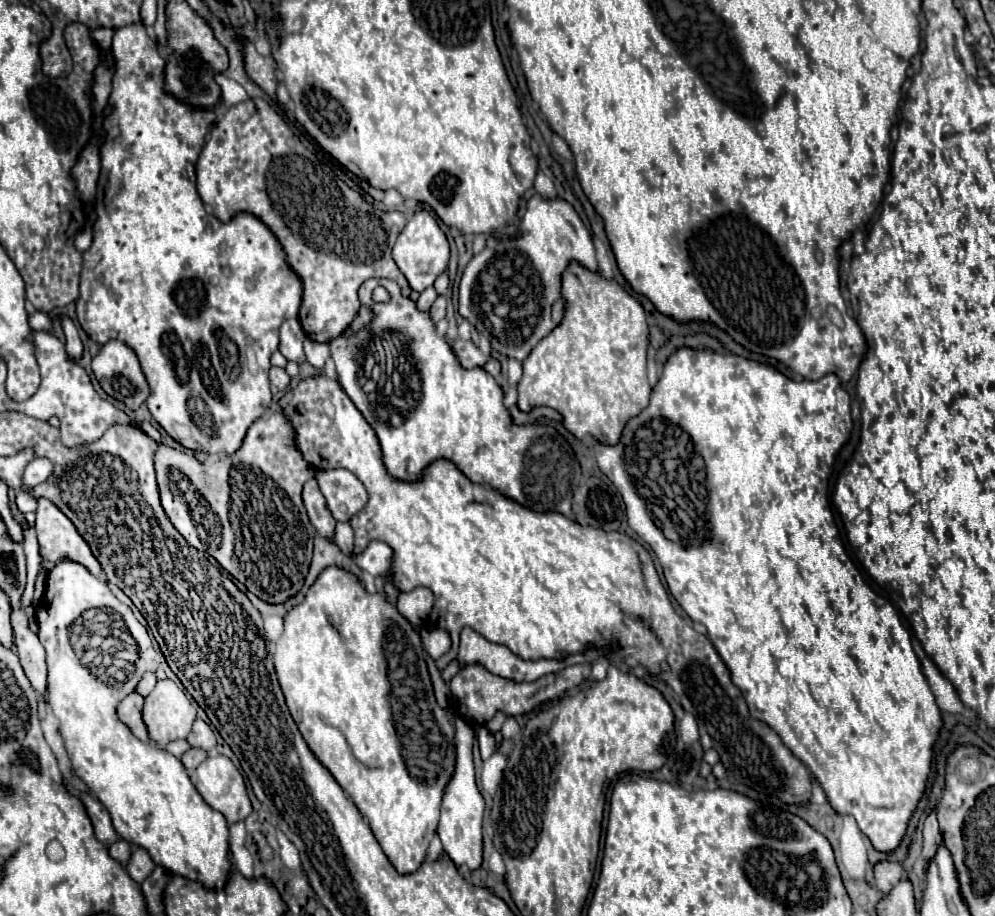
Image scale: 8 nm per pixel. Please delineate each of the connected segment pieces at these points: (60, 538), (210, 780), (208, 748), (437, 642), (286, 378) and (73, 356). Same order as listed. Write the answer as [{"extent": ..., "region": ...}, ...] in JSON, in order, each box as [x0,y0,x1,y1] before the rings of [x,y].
[{"extent":[33,498,107,604],"region":[[[39,498],[39,508],[37,508],[37,522],[35,522],[35,528],[37,528],[37,540],[39,540],[39,550],[41,550],[41,556],[43,556],[43,566],[45,570],[39,574],[37,578],[37,588],[35,588],[35,598],[33,602],[39,604],[41,602],[41,594],[43,594],[43,588],[45,588],[45,572],[49,568],[53,568],[53,564],[57,564],[57,560],[61,560],[61,556],[69,556],[71,560],[77,560],[79,564],[85,564],[85,568],[89,568],[89,572],[101,580],[107,580],[99,560],[93,556],[89,544],[83,540],[83,536],[77,532],[77,528],[73,526],[73,522],[47,498]]]},{"extent":[191,754,251,824],"region":[[[211,754],[207,756],[205,762],[201,762],[197,766],[197,770],[191,774],[191,782],[195,784],[195,788],[199,790],[199,794],[203,796],[203,800],[217,812],[221,812],[227,818],[227,824],[235,824],[239,820],[245,820],[251,814],[251,802],[245,790],[245,782],[243,776],[239,774],[239,770],[235,768],[235,764],[221,754]]]},{"extent":[187,718,217,752],"region":[[[201,718],[195,720],[193,730],[191,730],[191,734],[187,736],[187,742],[189,742],[193,748],[201,748],[201,750],[205,750],[205,752],[213,752],[215,746],[217,746],[217,738],[215,738],[213,730],[211,730]]]},{"extent":[423,628,451,660],"region":[[[433,628],[433,630],[423,634],[423,646],[429,652],[429,656],[437,660],[437,658],[441,658],[449,650],[451,640],[449,640],[449,634],[445,630]]]},{"extent":[269,368,291,392],"region":[[[271,368],[269,370],[269,380],[271,380],[271,384],[275,386],[275,388],[279,388],[281,392],[283,390],[287,390],[289,388],[289,382],[291,382],[291,376],[285,372],[285,368]]]},{"extent":[61,316,83,362],"region":[[[61,316],[61,324],[63,324],[65,336],[67,336],[67,342],[65,342],[67,358],[73,360],[73,362],[79,362],[81,356],[83,356],[83,342],[81,342],[81,338],[77,334],[77,328],[75,328],[75,324],[67,316]]]}]

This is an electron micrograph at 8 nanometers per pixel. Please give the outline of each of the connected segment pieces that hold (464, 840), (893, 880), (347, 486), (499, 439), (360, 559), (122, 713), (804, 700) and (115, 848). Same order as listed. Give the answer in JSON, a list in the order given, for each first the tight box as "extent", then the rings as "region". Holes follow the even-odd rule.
[{"extent":[437,714,485,872],"region":[[[457,714],[455,724],[455,742],[457,742],[457,764],[453,780],[449,782],[449,788],[445,788],[443,806],[441,806],[441,820],[437,834],[443,842],[443,852],[449,856],[449,860],[461,868],[467,866],[471,872],[477,870],[483,862],[483,840],[481,840],[481,822],[483,822],[483,810],[485,800],[475,784],[475,770],[473,770],[473,756],[471,756],[471,744],[473,744],[473,728],[461,720]]]},{"extent":[875,862,903,894],"region":[[[879,862],[875,866],[875,884],[883,894],[889,894],[901,878],[903,878],[903,868],[899,862]]]},{"extent":[315,470,367,522],"region":[[[319,470],[315,478],[325,496],[325,506],[337,522],[349,522],[367,504],[363,484],[349,470]]]},{"extent":[329,280,581,516],"region":[[[367,280],[361,286],[361,302],[369,304],[377,318],[359,334],[341,334],[339,338],[331,340],[329,346],[341,386],[379,438],[387,472],[395,480],[417,482],[423,478],[429,464],[445,458],[453,462],[471,482],[487,484],[529,510],[571,516],[571,498],[581,480],[581,468],[569,442],[551,426],[513,424],[507,408],[503,406],[503,390],[493,380],[493,376],[483,368],[461,368],[451,350],[451,344],[435,334],[435,324],[431,322],[429,314],[417,312],[415,302],[403,298],[399,286],[393,280]],[[375,286],[387,288],[391,300],[375,302]]]},{"extent":[353,542,393,576],"region":[[[371,542],[361,554],[355,554],[353,560],[355,564],[371,574],[371,576],[381,576],[385,574],[385,570],[389,568],[391,564],[391,556],[393,556],[393,550],[387,546],[387,544],[381,544],[381,542]]]},{"extent":[117,692,151,742],"region":[[[131,692],[129,696],[125,696],[119,702],[117,716],[141,742],[151,742],[147,738],[147,732],[145,732],[145,722],[141,718],[141,708],[143,708],[143,696],[139,696],[137,692]]]},{"extent":[595,348,943,854],"region":[[[683,348],[667,360],[661,380],[653,388],[651,404],[639,416],[629,420],[621,442],[617,446],[601,446],[595,442],[595,458],[603,474],[621,492],[627,506],[625,512],[629,526],[657,554],[669,592],[693,622],[701,622],[707,628],[707,636],[729,668],[733,684],[749,704],[749,714],[757,720],[765,720],[781,736],[783,744],[811,770],[839,816],[853,816],[861,832],[871,840],[873,848],[883,854],[891,854],[903,842],[909,820],[925,794],[933,744],[943,728],[943,718],[921,672],[921,662],[913,650],[910,631],[903,626],[893,604],[877,596],[865,580],[861,580],[859,570],[847,557],[838,536],[829,504],[829,480],[837,454],[851,440],[851,430],[853,420],[849,412],[849,394],[833,374],[827,374],[817,382],[793,382],[773,368],[739,356],[721,356],[709,350],[697,352]]]},{"extent":[109,840,131,864],"region":[[[117,840],[117,842],[109,844],[109,854],[111,854],[111,858],[119,860],[121,864],[127,864],[127,860],[131,856],[131,846],[125,840]]]}]

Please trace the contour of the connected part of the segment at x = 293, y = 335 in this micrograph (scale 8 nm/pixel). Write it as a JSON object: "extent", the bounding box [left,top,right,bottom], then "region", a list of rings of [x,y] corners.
{"extent":[279,318,305,364],"region":[[[291,318],[291,320],[285,320],[283,326],[281,326],[281,342],[279,342],[279,350],[281,354],[287,358],[287,360],[293,360],[293,362],[299,362],[303,364],[305,362],[305,354],[303,354],[303,342],[305,342],[305,332],[299,324],[297,318]]]}

